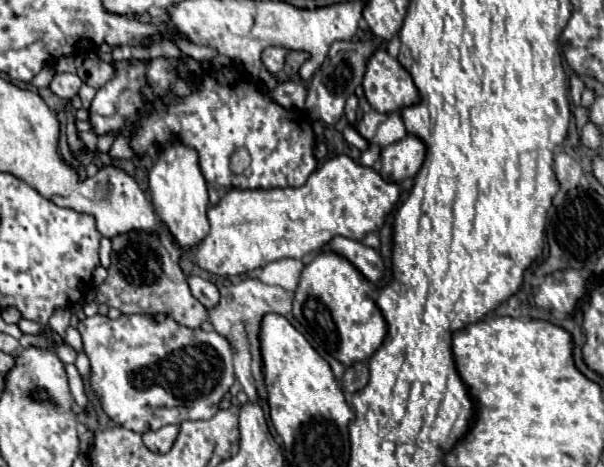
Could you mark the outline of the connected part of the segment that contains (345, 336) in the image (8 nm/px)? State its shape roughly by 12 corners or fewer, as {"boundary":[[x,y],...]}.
{"boundary":[[337,253],[301,271],[293,317],[345,367],[387,335],[369,283]]}

